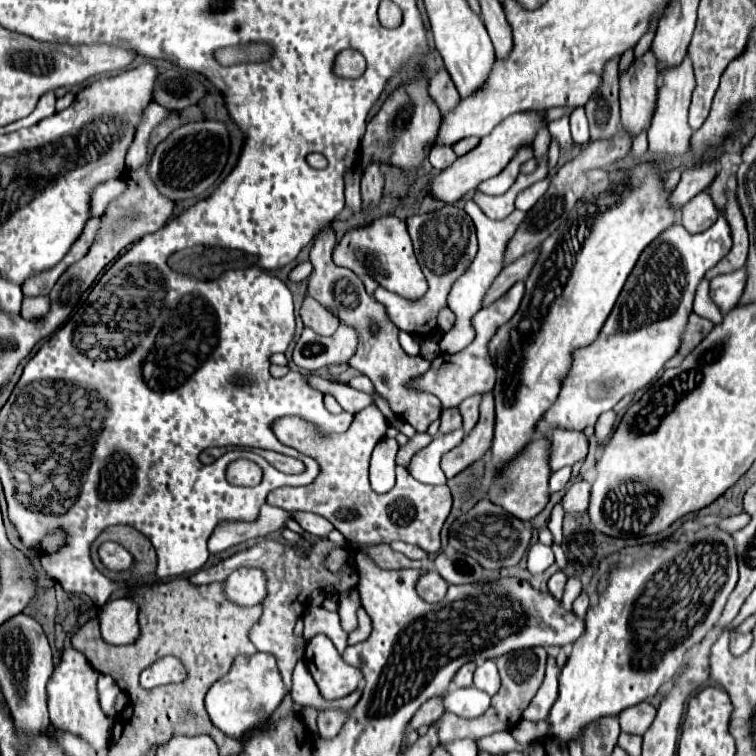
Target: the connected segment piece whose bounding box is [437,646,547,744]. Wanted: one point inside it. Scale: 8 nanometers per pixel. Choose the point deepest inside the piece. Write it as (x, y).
(522, 672)

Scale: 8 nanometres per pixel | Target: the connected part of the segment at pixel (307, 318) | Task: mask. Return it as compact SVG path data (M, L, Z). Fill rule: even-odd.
M309 296L305 298L305 302L301 306L301 318L307 328L311 328L313 332L317 332L321 336L331 336L339 326L337 316L331 314L329 310L325 310L317 300L313 300Z

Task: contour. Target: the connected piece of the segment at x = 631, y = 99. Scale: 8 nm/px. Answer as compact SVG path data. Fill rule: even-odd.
M647 52L641 60L635 60L633 66L629 68L627 74L619 78L621 84L621 126L623 130L635 138L641 132L649 130L653 114L655 114L655 104L657 104L657 62L651 52Z

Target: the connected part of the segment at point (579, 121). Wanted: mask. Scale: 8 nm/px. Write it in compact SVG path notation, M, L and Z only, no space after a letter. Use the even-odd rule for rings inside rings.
M583 106L575 108L569 118L571 118L571 134L573 134L575 144L579 144L579 146L587 144L589 142L589 128L587 128L587 118L585 118Z

